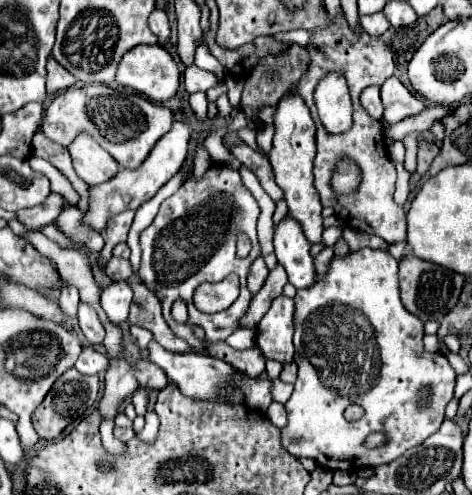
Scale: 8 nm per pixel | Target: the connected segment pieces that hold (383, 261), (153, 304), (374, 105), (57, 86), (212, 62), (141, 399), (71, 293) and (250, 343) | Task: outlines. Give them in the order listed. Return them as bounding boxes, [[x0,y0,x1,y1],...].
[[282,248,456,470],[128,282,194,354],[360,86,382,118],[46,58,76,96],[194,42,226,80],[132,390,148,416],[58,282,80,316],[226,330,254,350]]

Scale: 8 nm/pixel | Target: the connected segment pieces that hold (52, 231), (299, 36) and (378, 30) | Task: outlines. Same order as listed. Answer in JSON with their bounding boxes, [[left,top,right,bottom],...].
[[39,224,75,248],[276,30,312,46],[360,12,390,38]]

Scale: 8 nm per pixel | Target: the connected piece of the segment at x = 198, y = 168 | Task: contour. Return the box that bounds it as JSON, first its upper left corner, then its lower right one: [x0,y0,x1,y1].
[192,140,212,178]

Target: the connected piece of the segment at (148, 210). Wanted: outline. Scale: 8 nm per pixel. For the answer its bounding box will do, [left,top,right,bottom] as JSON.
[128,172,184,282]

